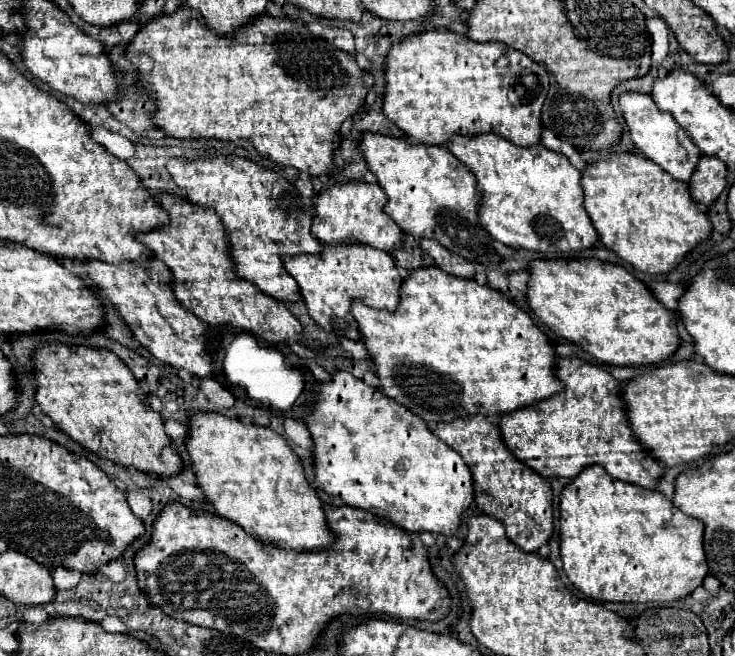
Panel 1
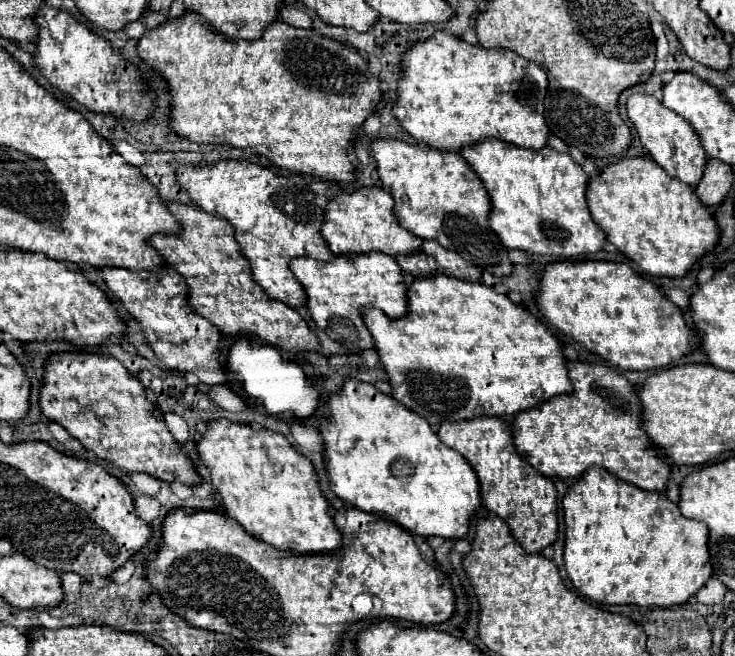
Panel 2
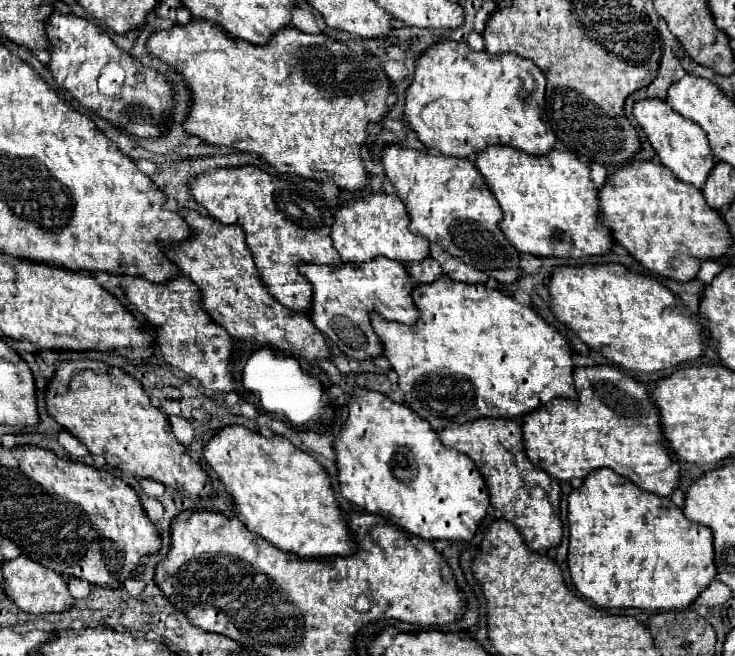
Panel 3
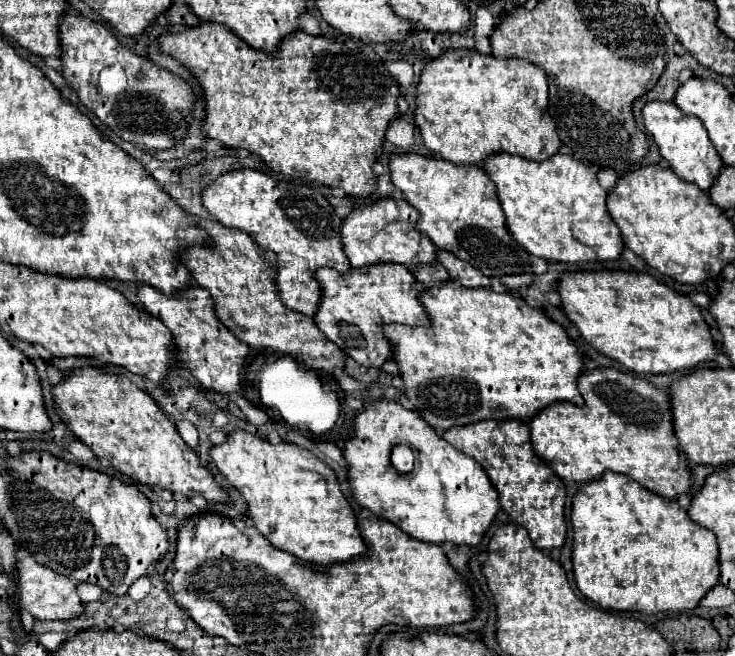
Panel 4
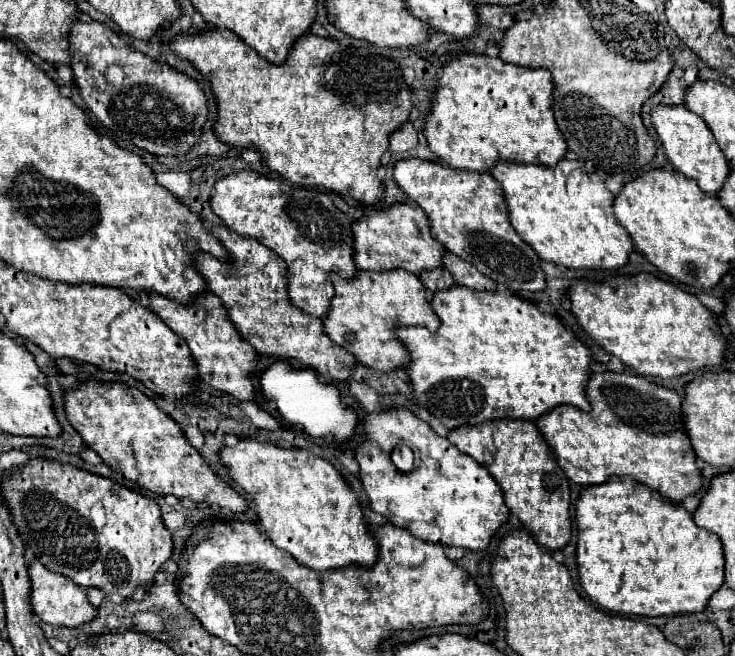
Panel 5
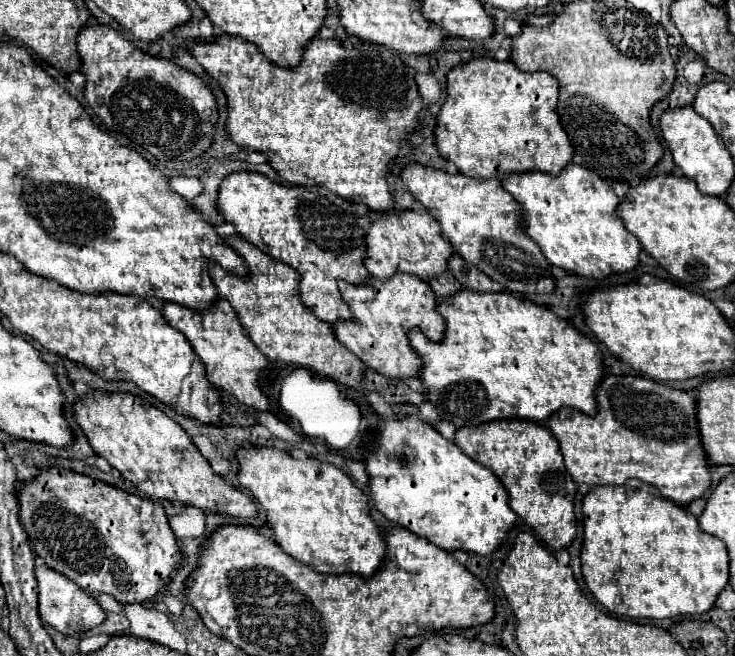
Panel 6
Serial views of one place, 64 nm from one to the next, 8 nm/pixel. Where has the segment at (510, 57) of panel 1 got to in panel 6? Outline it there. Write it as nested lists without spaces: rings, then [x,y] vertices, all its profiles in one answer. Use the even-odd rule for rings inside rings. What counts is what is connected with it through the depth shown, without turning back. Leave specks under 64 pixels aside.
[[[472,58],[466,64],[454,66],[446,76],[446,100],[442,104],[442,110],[438,114],[438,124],[436,124],[436,130],[434,130],[436,148],[438,148],[440,156],[450,160],[450,162],[454,162],[456,168],[462,174],[474,176],[474,178],[498,178],[504,172],[526,172],[526,170],[542,170],[542,172],[558,174],[566,164],[570,164],[572,144],[570,144],[566,132],[560,126],[560,120],[558,120],[558,114],[556,114],[556,100],[558,100],[558,80],[552,74],[546,74],[546,72],[522,72],[512,62],[500,62],[500,60],[494,60],[494,58]]]

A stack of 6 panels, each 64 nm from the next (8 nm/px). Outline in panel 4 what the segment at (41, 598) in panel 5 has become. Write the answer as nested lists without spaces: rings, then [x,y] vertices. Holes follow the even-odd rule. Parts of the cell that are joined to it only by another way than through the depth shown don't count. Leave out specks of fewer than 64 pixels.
[[[34,558],[18,560],[18,566],[14,570],[14,580],[16,580],[16,598],[20,608],[30,612],[34,618],[56,620],[56,618],[74,618],[82,614],[82,602],[76,594],[76,584],[66,576],[56,574],[46,566],[40,566]]]

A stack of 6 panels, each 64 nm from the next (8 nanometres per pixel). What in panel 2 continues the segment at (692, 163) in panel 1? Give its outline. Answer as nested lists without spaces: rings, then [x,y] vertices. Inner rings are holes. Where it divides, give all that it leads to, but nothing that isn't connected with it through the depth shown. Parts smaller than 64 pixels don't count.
[[[632,94],[626,100],[626,112],[628,112],[628,120],[636,128],[640,144],[646,148],[650,158],[660,168],[664,168],[670,176],[676,176],[678,180],[686,182],[688,186],[696,186],[700,176],[702,176],[702,168],[704,168],[708,158],[706,158],[704,148],[700,146],[700,140],[698,140],[694,128],[690,128],[688,122],[684,122],[678,114],[674,114],[668,108],[664,108],[660,104],[658,96]]]

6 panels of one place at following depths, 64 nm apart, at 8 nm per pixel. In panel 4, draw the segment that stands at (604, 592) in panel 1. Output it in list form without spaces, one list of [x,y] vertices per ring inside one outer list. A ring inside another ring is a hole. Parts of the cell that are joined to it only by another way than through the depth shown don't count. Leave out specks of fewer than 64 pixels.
[[[604,472],[600,478],[582,484],[572,500],[572,566],[578,590],[604,610],[638,610],[644,614],[684,612],[698,606],[702,596],[718,584],[718,544],[712,530],[692,522],[676,500],[662,498],[626,474]]]

